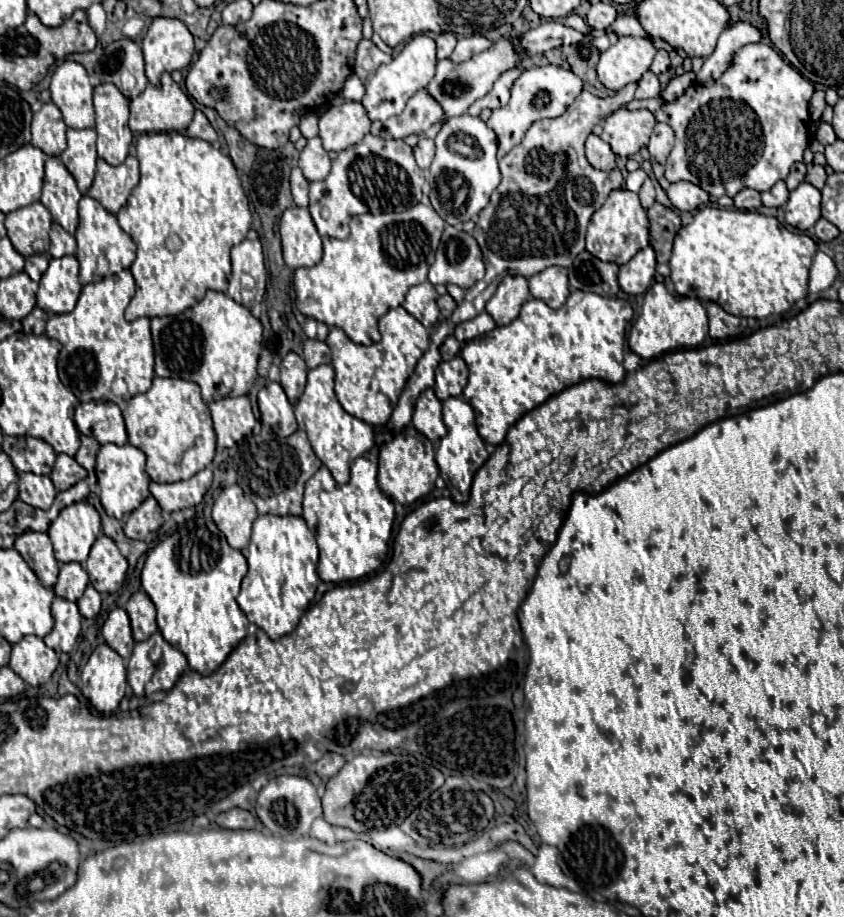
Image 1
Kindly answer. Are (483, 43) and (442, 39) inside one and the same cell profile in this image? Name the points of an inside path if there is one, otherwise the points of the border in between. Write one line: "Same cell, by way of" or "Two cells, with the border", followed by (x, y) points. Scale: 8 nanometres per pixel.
Two cells, with the border (451, 58), (452, 53), (455, 51), (455, 48), (457, 48), (457, 42), (459, 39)

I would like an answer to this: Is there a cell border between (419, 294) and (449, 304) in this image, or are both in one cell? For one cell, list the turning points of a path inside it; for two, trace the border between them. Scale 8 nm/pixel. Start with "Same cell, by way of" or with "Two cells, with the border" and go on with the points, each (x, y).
Two cells, with the border (439, 296), (437, 304), (440, 308), (441, 320)

